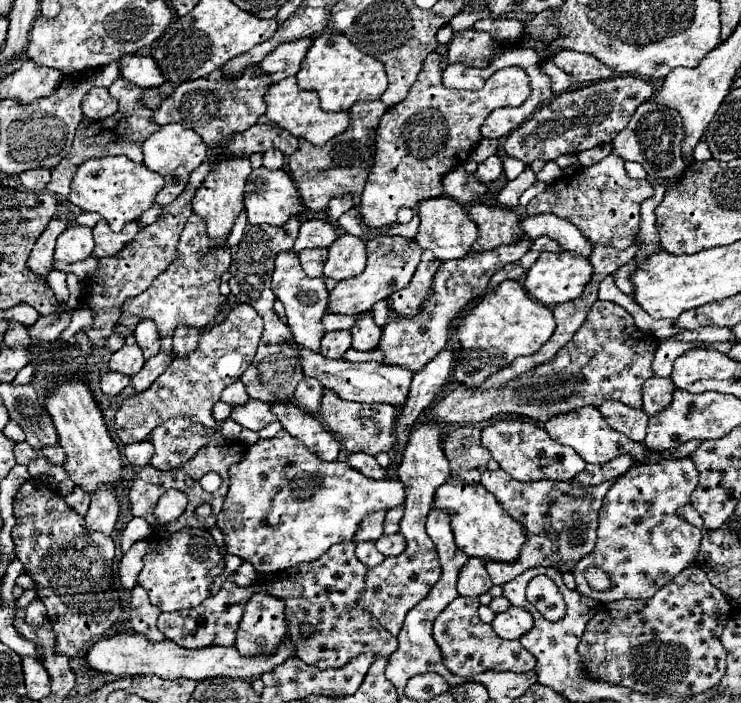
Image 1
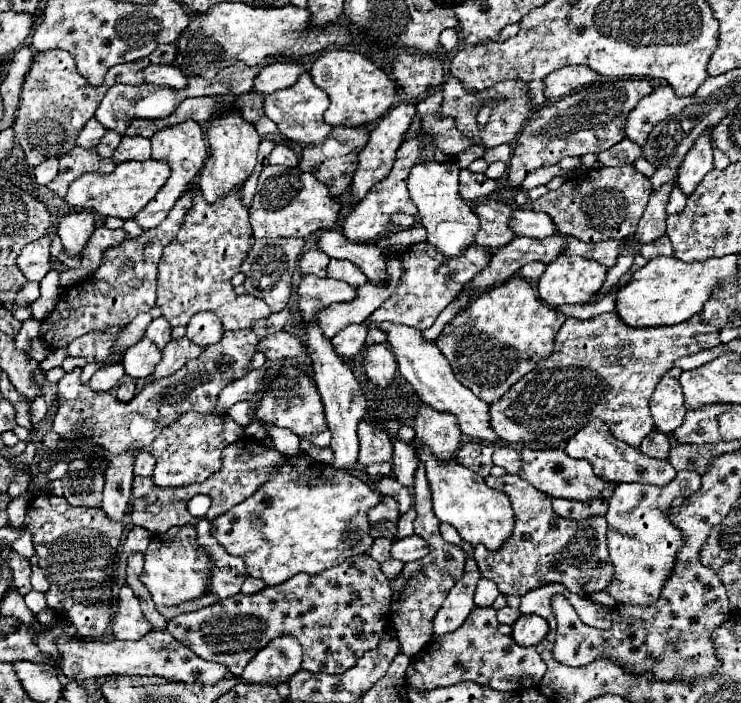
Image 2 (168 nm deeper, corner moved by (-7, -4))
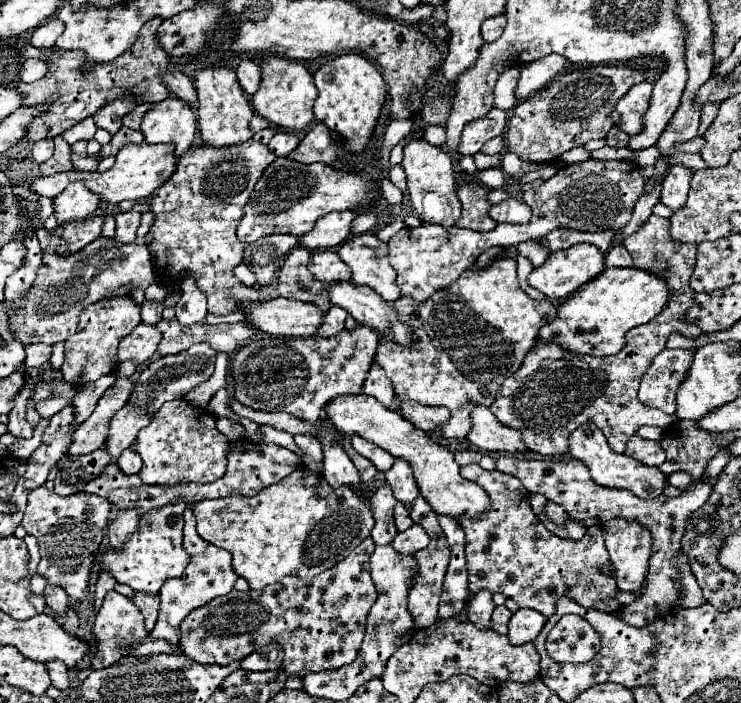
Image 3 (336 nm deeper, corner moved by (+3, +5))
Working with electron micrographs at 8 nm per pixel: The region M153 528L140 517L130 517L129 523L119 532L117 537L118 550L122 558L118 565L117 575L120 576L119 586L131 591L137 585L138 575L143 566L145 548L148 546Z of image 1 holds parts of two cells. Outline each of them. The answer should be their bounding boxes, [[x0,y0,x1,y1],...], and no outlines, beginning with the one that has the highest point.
[[117,517,153,555],[116,538,149,591]]

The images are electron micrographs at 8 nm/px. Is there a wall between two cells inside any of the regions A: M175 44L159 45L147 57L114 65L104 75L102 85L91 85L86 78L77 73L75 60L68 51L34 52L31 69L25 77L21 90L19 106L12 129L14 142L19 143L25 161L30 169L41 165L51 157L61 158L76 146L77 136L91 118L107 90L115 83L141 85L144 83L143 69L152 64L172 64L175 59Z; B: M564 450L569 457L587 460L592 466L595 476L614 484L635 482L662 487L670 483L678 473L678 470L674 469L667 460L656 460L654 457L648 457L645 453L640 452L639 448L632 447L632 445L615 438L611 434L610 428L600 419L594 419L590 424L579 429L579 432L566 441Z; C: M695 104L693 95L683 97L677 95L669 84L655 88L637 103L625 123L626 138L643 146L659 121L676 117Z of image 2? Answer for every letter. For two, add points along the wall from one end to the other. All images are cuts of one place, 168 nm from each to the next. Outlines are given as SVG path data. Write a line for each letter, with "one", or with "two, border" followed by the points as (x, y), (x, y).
A: one
B: one
C: one

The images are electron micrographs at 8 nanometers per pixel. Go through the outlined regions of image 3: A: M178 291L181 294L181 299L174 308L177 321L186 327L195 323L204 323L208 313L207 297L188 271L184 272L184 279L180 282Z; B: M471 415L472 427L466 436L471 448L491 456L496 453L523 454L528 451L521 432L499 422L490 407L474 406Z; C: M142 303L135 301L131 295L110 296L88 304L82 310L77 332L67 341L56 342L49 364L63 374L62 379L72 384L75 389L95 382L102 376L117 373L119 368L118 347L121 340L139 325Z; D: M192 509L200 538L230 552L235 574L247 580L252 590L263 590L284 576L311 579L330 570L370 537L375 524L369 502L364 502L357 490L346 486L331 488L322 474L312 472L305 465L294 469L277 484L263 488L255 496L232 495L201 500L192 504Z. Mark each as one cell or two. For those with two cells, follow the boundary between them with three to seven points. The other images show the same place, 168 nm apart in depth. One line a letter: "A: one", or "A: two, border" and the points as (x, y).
A: one
B: one
C: two, border (64, 341), (64, 359), (60, 369)
D: one

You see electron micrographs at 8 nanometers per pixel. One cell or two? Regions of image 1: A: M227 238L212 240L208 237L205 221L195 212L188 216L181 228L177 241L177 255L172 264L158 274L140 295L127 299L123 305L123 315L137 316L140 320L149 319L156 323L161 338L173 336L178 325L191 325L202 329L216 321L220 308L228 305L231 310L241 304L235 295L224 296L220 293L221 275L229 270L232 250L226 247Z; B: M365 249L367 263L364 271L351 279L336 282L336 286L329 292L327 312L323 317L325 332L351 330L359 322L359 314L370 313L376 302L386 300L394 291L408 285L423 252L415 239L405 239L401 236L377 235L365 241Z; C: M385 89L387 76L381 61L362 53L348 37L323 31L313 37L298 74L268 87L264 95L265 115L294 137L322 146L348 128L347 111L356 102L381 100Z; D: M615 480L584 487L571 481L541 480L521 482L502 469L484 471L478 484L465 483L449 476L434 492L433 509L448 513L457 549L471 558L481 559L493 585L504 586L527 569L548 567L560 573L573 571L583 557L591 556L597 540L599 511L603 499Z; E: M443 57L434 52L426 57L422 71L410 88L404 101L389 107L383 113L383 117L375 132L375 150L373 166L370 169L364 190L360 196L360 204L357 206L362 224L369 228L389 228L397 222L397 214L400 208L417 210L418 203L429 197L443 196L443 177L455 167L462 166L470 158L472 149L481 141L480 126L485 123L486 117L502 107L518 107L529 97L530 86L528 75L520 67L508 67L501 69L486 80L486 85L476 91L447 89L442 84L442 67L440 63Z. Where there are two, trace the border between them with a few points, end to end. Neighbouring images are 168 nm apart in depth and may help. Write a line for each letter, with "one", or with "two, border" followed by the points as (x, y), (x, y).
A: one
B: two, border (327, 312), (342, 314), (357, 315)
C: two, border (295, 76), (302, 88), (311, 89), (317, 94), (318, 104), (322, 109), (346, 111)
D: two, border (478, 482), (493, 494), (523, 528), (526, 535), (518, 555), (512, 562), (483, 560)
E: one

